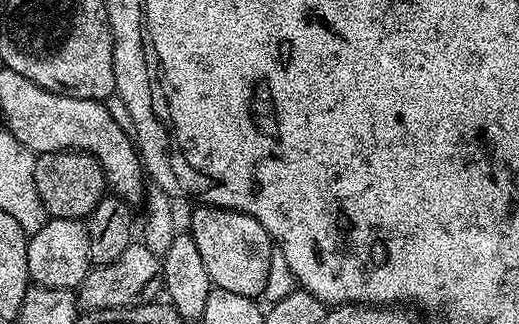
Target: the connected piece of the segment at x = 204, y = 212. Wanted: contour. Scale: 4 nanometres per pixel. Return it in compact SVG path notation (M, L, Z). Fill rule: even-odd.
M202 204L196 208L189 217L187 232L195 239L195 247L199 247L199 256L203 259L203 267L207 267L210 282L223 291L235 291L235 295L260 298L260 293L269 285L273 257L275 261L275 246L263 223L234 209Z

